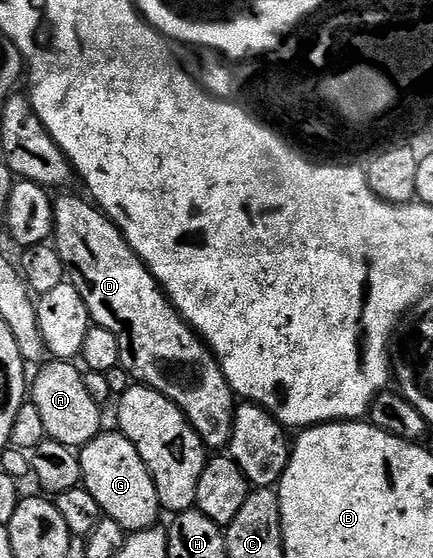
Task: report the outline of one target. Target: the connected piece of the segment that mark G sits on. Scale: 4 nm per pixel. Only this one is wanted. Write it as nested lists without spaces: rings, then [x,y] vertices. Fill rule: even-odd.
[[[118,430],[101,431],[99,436],[94,437],[84,448],[79,449],[80,478],[82,486],[90,490],[94,502],[98,502],[101,513],[118,522],[118,526],[124,528],[125,533],[145,532],[147,528],[157,527],[162,509],[158,502],[158,490],[154,490],[154,478],[150,478],[150,470],[146,470],[146,462],[142,462],[142,454],[131,442]]]

